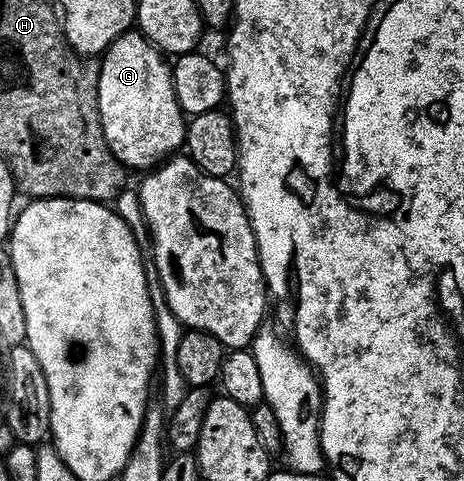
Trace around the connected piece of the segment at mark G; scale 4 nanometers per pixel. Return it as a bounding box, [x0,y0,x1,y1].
[98,30,186,170]

